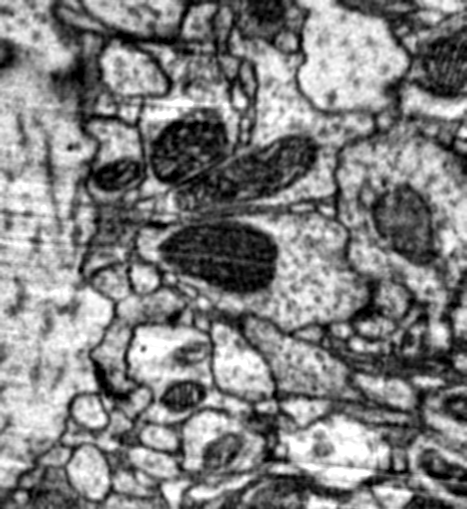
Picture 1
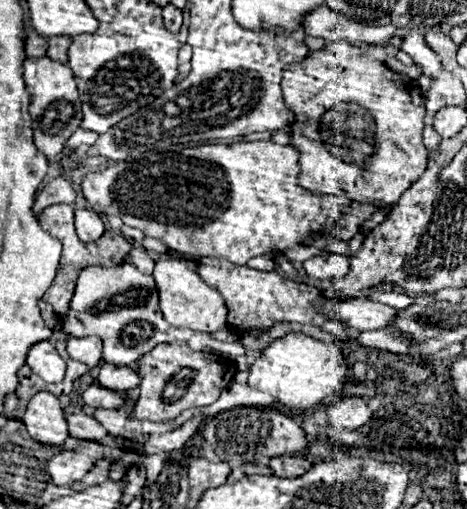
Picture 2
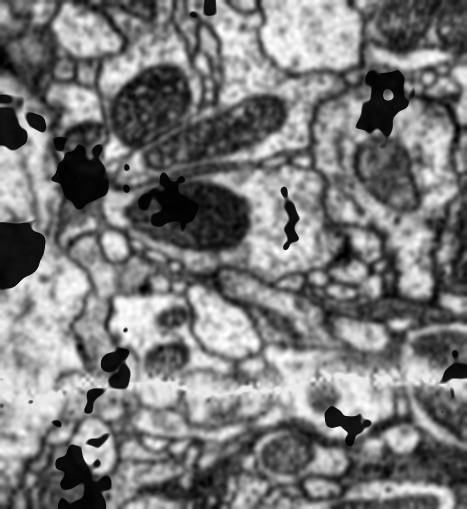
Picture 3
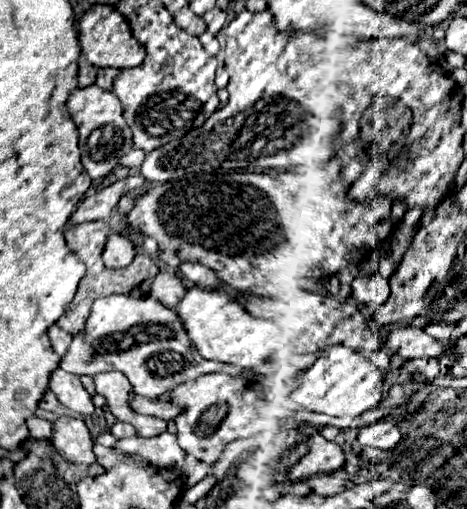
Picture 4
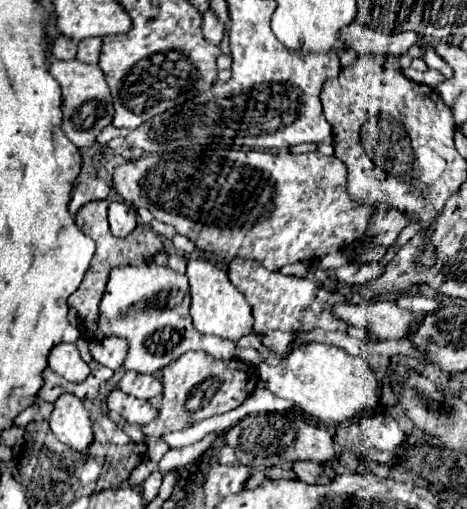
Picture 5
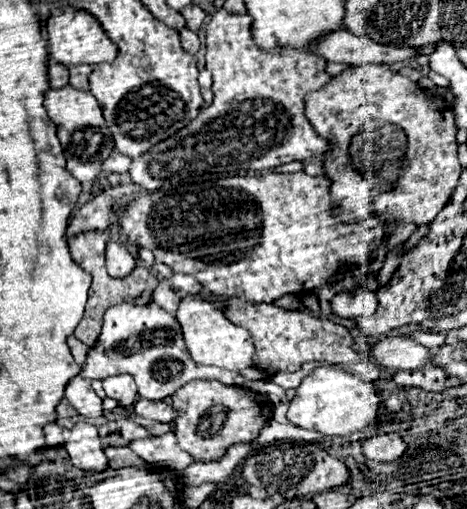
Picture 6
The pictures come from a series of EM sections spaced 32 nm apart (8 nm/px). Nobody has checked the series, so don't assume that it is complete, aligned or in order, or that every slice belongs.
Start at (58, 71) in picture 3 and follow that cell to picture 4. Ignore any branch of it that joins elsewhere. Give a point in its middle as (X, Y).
(88, 74)

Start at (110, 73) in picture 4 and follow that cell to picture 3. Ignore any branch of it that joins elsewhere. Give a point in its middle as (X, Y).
(87, 72)

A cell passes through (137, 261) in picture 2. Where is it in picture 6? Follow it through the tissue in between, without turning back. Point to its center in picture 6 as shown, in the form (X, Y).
(166, 297)

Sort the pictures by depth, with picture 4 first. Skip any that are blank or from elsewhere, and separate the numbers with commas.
4, 6, 2, 5, 1, 3

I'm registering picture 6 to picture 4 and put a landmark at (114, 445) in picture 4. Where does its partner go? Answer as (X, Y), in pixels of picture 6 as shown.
(121, 447)

